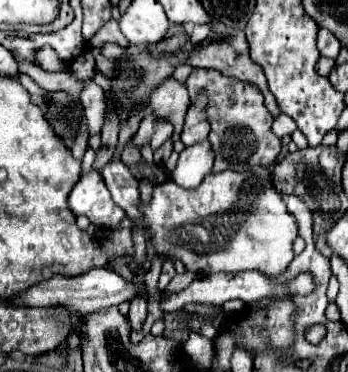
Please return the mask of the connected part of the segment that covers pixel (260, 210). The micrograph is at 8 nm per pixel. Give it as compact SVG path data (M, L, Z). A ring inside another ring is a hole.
M270 167L256 169L256 173L238 173L238 171L210 173L196 189L182 189L166 181L154 187L152 203L150 205L142 203L140 211L144 213L146 219L146 243L148 243L146 267L150 267L152 255L158 253L158 257L180 259L192 273L208 275L218 271L258 269L264 271L266 275L280 275L294 259L292 243L298 237L298 223L296 217L286 209L282 193L274 187Z

